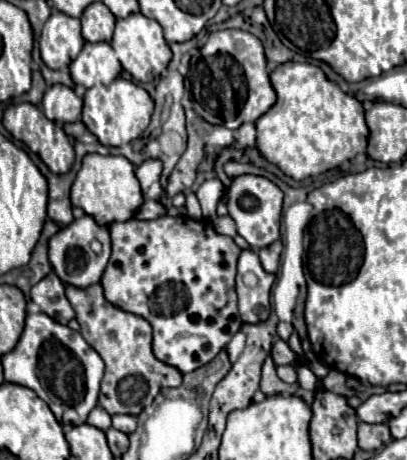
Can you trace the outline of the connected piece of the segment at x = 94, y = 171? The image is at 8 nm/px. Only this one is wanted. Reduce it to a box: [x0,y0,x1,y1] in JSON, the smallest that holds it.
[71,155,143,225]

